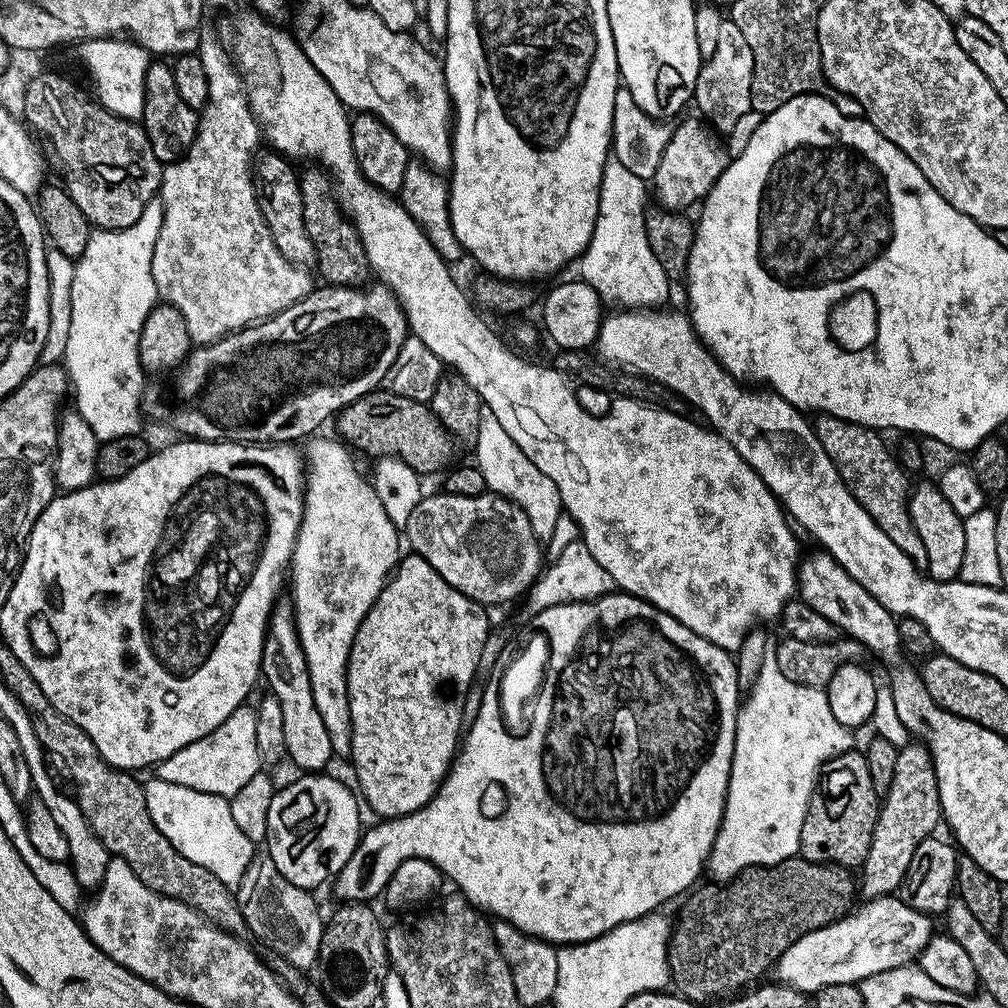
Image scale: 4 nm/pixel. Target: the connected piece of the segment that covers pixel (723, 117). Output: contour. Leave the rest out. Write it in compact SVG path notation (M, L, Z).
M725 18L718 34L714 54L710 54L710 58L700 65L694 97L694 104L700 107L699 115L716 132L718 130L720 134L727 134L730 130L734 130L738 118L742 118L742 114L752 111L753 74L754 54L750 50L749 44L746 43L746 37L742 35L742 30L738 30L734 21Z

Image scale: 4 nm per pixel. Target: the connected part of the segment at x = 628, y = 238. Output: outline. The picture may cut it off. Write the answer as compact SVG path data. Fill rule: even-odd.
M615 154L609 155L602 170L602 182L600 186L600 201L598 202L598 218L594 222L594 234L586 246L586 250L578 261L579 279L585 280L600 295L605 305L615 306L620 310L656 310L668 300L668 284L670 278L666 270L662 270L658 258L654 258L654 250L650 250L650 241L646 238L646 226L644 225L644 214L646 203L644 199L649 198L650 192L646 187L646 181L638 178L631 170L626 170L622 162L618 162Z

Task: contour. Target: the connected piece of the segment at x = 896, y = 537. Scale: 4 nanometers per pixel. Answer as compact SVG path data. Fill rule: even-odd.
M817 415L814 420L816 437L822 442L830 462L838 470L842 482L854 494L856 501L878 522L878 530L910 558L917 568L927 569L926 546L922 538L918 538L918 530L914 528L914 522L908 513L908 497L910 495L910 483L908 484L909 473L902 467L895 455L888 453L884 440L879 431L863 428L861 424L851 424L837 416Z

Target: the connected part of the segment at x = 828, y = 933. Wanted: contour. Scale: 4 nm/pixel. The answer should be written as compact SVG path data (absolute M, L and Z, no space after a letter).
M896 894L878 896L864 904L842 919L798 938L798 942L778 958L775 979L787 988L815 994L826 986L859 984L874 974L911 965L934 935L933 917L914 910Z

